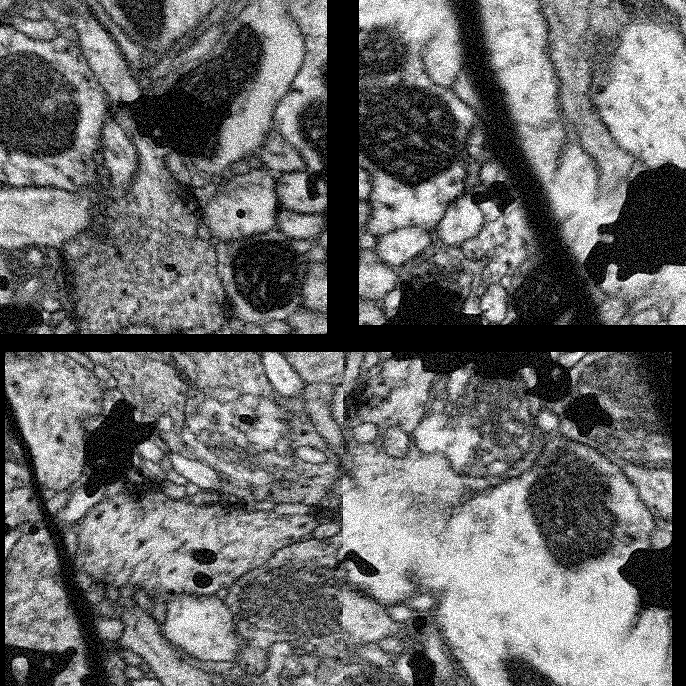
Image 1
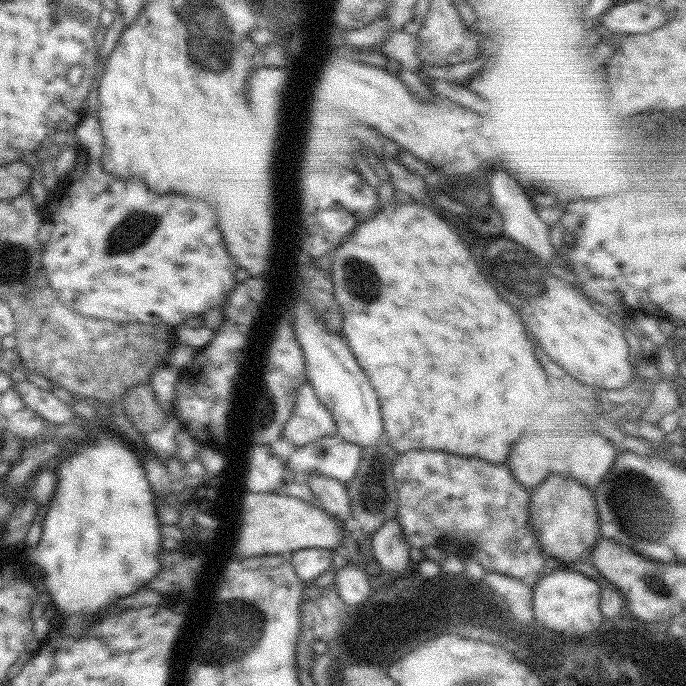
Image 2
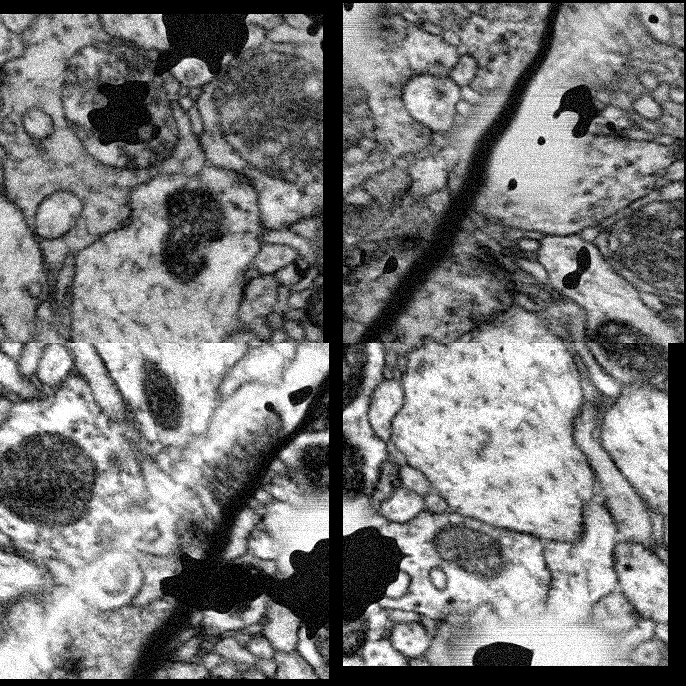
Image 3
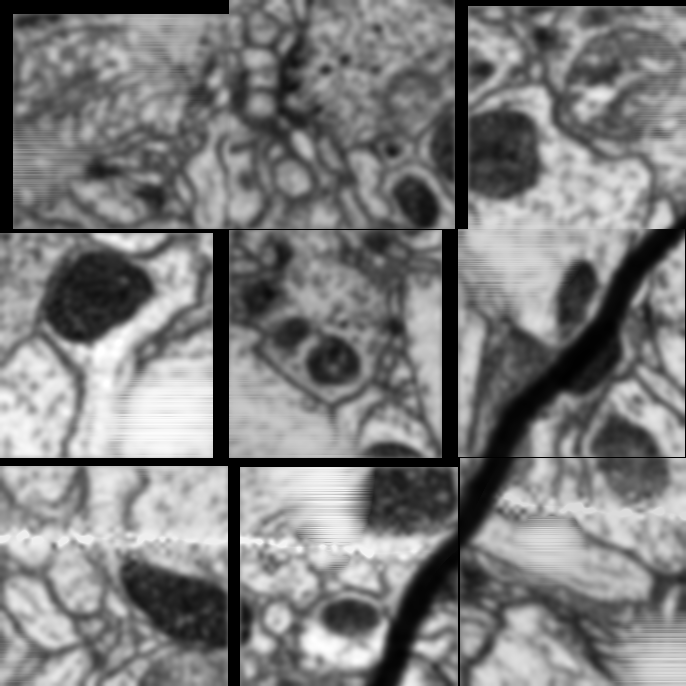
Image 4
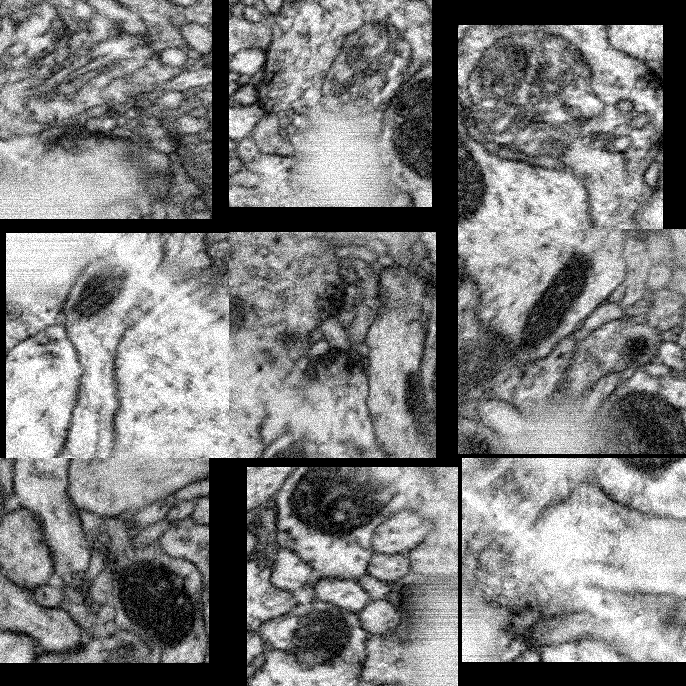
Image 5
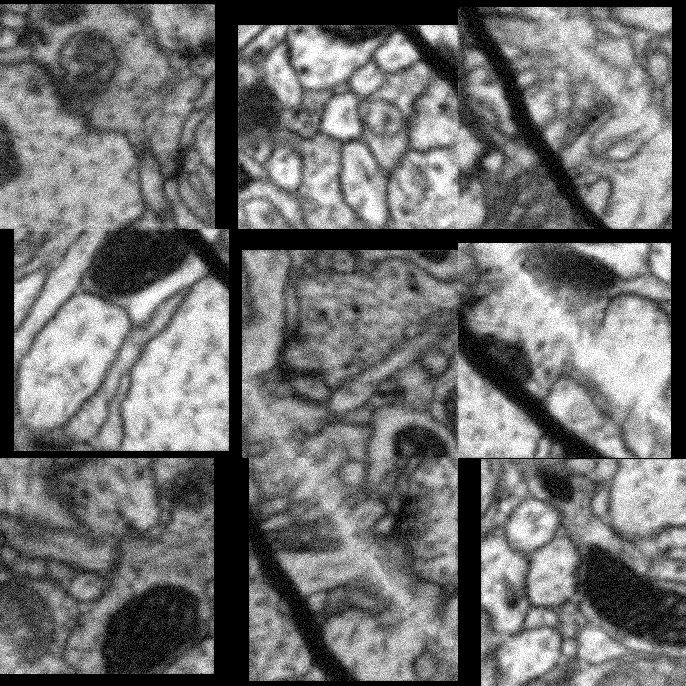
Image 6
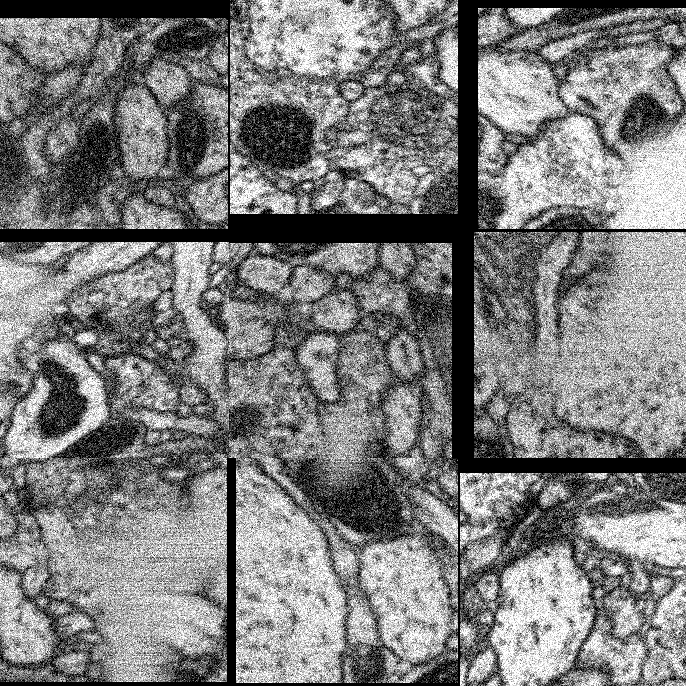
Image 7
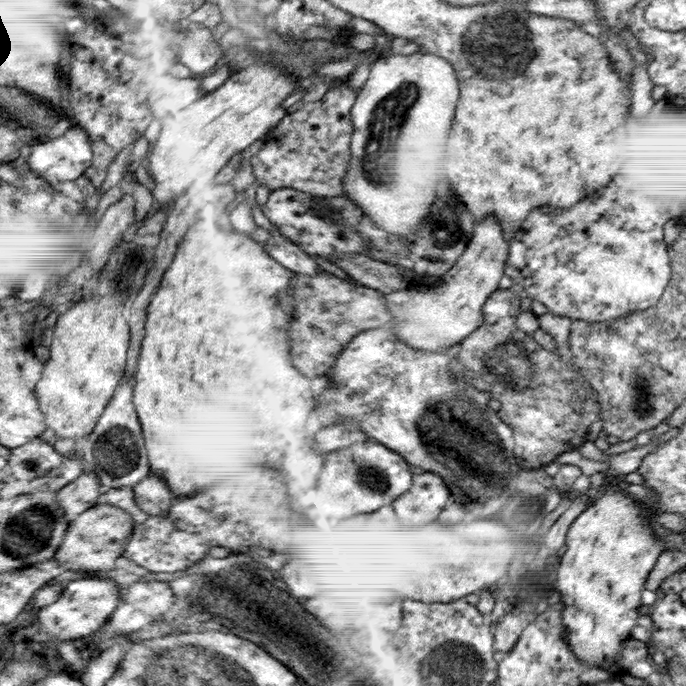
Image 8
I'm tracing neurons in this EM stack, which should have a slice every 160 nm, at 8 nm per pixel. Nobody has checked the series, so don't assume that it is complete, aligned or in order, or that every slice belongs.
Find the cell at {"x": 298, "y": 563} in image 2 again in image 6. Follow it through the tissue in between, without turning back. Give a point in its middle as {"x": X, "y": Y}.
{"x": 362, "y": 182}

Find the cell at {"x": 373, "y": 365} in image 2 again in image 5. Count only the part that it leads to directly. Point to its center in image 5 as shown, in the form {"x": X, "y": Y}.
{"x": 206, "y": 431}

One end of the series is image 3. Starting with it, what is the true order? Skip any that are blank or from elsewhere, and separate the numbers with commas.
3, 1, 5, 4, 6, 7, 8, 2

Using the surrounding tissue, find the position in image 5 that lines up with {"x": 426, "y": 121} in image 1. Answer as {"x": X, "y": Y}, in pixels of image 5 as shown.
{"x": 314, "y": 496}

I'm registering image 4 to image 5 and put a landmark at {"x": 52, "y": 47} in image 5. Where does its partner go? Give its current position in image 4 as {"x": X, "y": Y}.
{"x": 71, "y": 80}

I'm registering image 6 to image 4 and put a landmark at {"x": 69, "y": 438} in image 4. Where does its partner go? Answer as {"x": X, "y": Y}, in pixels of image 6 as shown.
{"x": 89, "y": 393}

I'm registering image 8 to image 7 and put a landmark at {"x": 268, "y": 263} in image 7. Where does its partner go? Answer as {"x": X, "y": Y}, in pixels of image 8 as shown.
{"x": 411, "y": 504}

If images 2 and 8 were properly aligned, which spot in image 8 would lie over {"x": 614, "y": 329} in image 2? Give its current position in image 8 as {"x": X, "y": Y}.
{"x": 60, "y": 321}

